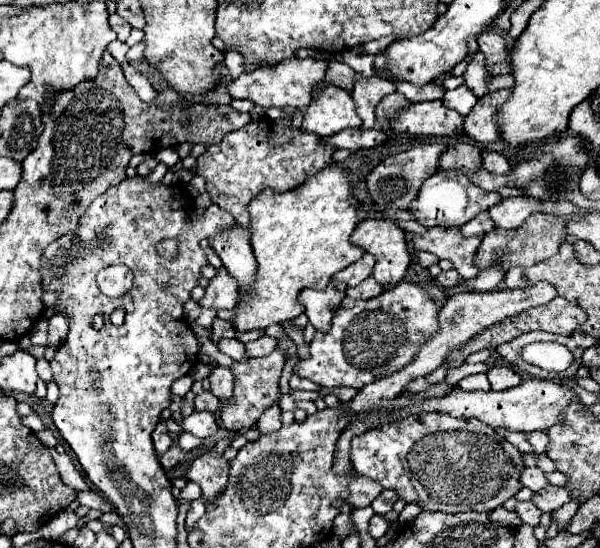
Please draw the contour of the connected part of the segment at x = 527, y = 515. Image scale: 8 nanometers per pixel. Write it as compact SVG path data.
M518 502L516 504L516 514L520 516L520 520L524 524L530 524L530 526L538 526L540 516L542 516L542 512L538 510L538 506L534 502Z

